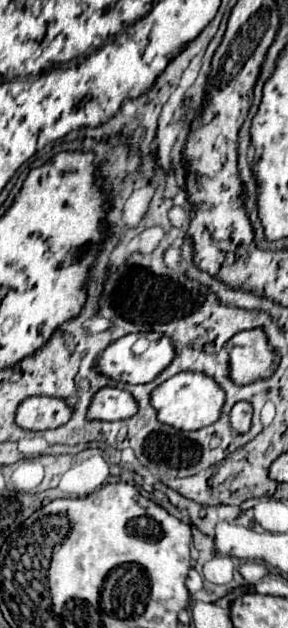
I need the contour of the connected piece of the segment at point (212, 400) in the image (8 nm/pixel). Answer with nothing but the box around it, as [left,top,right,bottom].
[151,371,225,431]

